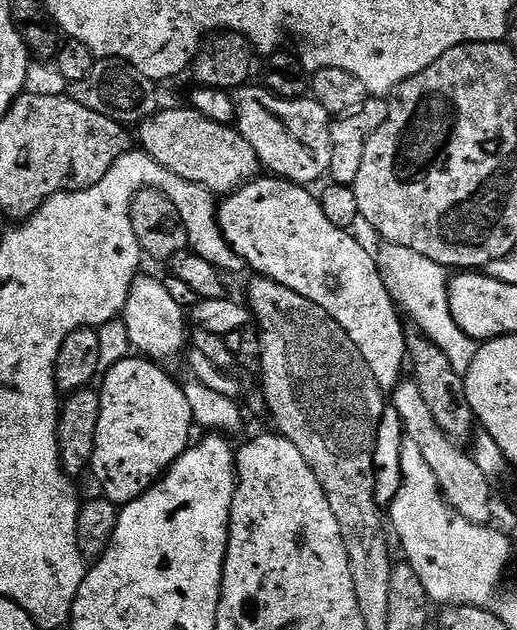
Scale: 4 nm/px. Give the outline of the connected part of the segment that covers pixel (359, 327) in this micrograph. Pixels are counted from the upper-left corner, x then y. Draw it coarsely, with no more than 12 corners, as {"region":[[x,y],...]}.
{"region":[[257,178],[220,233],[256,276],[326,310],[374,382],[408,342],[380,266],[307,187]]}

